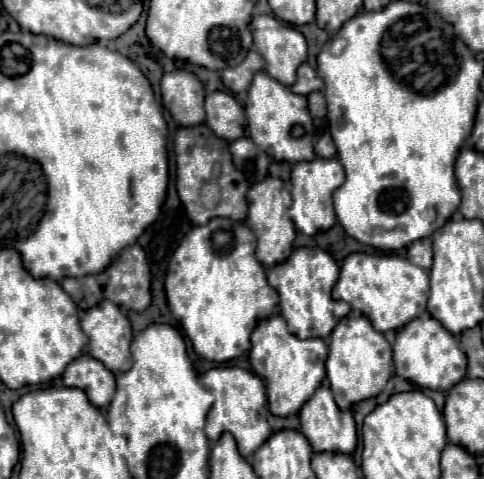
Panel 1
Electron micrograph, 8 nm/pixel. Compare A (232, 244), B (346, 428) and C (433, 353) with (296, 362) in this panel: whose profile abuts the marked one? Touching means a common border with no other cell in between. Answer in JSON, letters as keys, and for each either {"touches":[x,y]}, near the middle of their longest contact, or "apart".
{"A":{"touches":[256,326]},"B":{"touches":[310,397]},"C":"apart"}

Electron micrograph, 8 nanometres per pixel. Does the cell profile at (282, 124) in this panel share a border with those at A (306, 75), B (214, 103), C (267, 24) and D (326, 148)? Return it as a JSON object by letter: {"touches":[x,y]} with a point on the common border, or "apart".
{"A":{"touches":[296,92]},"B":{"touches":[245,117]},"C":{"touches":[276,79]},"D":{"touches":[314,147]}}

